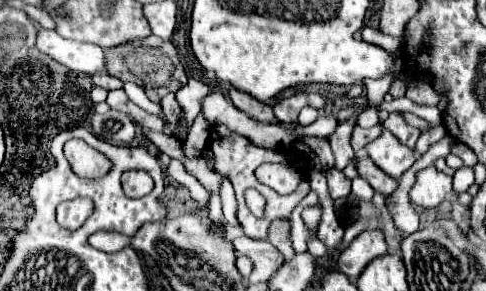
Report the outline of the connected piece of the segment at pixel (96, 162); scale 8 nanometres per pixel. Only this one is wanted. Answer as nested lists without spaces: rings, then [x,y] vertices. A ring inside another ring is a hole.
[[[69,140],[63,148],[65,158],[69,160],[73,172],[87,180],[103,178],[110,170],[112,163],[102,153],[85,144],[83,140]]]

